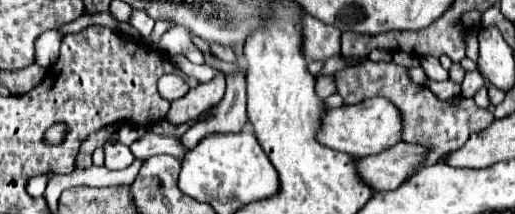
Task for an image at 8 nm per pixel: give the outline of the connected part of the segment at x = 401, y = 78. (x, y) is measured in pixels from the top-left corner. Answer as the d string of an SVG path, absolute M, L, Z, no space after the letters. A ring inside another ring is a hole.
M367 59L361 65L355 65L355 67L335 73L335 81L337 81L339 95L343 97L345 103L363 103L365 99L371 99L371 97L385 97L385 99L393 101L403 113L403 121L405 121L403 141L421 143L421 145L429 147L425 165L435 165L447 153L459 149L463 143L467 143L467 137L471 137L471 133L483 131L485 127L491 125L491 111L477 107L473 99L455 97L455 107L451 111L443 111L443 101L437 99L427 87L413 83L407 73L409 73L409 69L403 65L373 63Z

